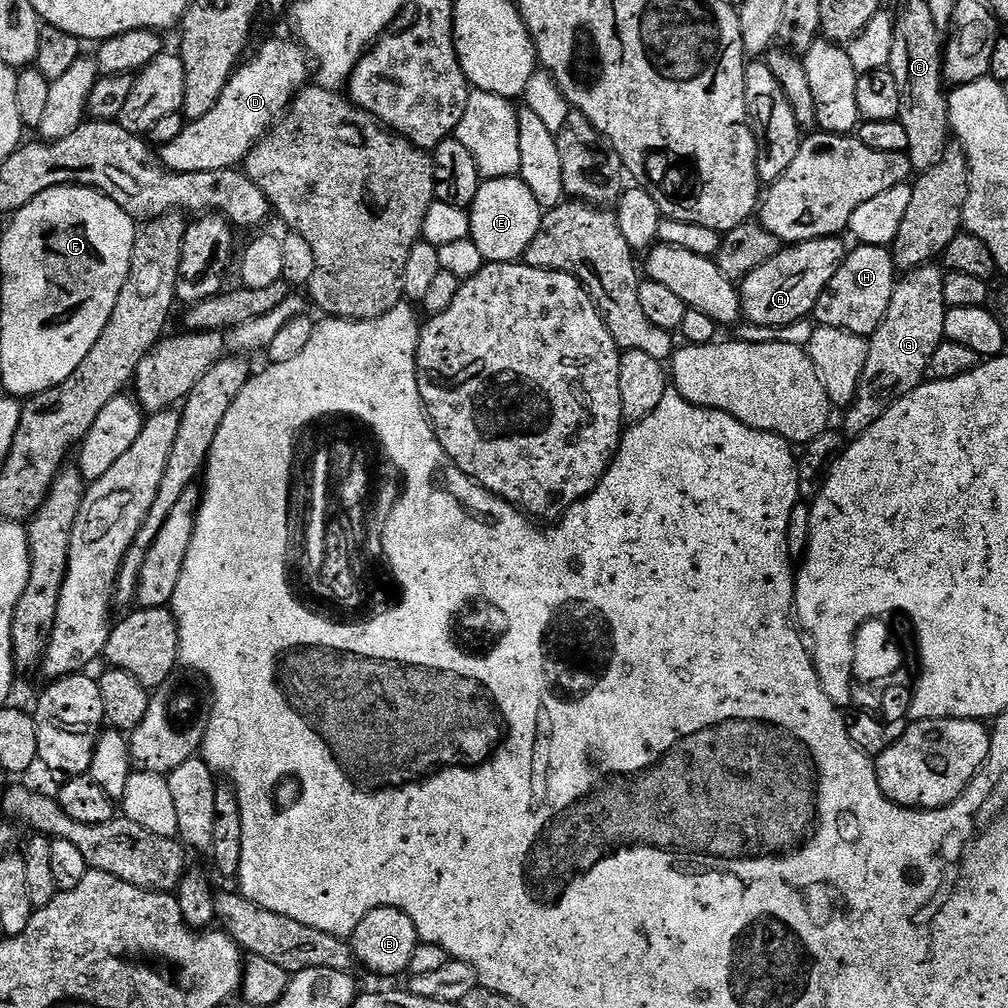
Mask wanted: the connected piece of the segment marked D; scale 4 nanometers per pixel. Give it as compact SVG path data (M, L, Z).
M287 39L268 40L256 53L253 51L232 73L214 110L185 123L174 142L159 145L160 162L168 171L209 172L243 165L250 150L288 111L297 92L309 83L310 57L295 39Z

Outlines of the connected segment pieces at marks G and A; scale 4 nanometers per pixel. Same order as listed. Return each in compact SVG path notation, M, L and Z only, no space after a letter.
M933 262L914 268L911 272L905 272L897 279L896 289L890 298L890 310L886 310L886 318L868 340L866 366L856 384L856 398L843 413L843 416L845 415L843 431L849 437L861 436L870 426L874 426L874 422L878 422L878 418L882 418L882 414L886 414L886 410L895 400L901 400L903 396L913 392L918 385L925 383L930 358L934 358L934 350L938 350L938 346L945 341L944 327L949 309L943 298L945 273L945 269L939 263Z
M827 236L817 240L807 240L801 244L781 247L770 262L750 270L739 281L740 311L749 325L758 328L785 328L799 320L807 320L816 311L818 298L830 286L830 278L838 274L846 255L843 239Z

